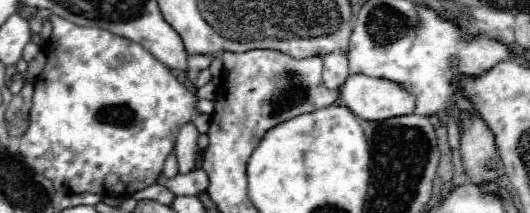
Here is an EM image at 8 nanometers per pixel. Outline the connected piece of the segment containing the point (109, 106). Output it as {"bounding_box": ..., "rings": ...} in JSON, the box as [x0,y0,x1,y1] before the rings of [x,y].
{"bounding_box":[19,16,197,196],"rings":[[[51,16],[53,34],[47,42],[47,64],[35,82],[29,128],[19,138],[19,152],[31,168],[47,176],[59,194],[117,194],[131,196],[157,182],[177,132],[195,116],[197,96],[143,46],[103,28],[71,24]]]}

